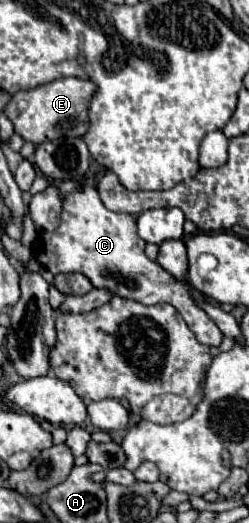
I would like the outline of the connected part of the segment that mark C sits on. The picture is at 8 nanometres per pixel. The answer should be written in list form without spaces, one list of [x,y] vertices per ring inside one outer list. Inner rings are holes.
[[[76,180],[60,182],[62,216],[54,232],[40,232],[32,244],[32,256],[52,274],[82,272],[90,278],[94,288],[106,286],[112,294],[140,300],[142,304],[172,304],[196,338],[206,346],[220,346],[224,334],[190,298],[190,286],[174,282],[174,278],[144,254],[146,242],[136,234],[136,220],[132,214],[116,214],[104,208],[94,186]]]

